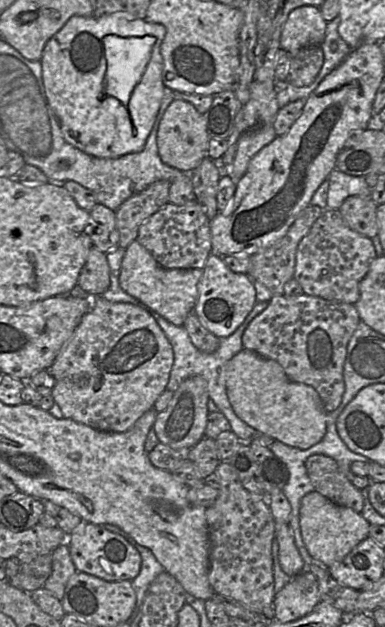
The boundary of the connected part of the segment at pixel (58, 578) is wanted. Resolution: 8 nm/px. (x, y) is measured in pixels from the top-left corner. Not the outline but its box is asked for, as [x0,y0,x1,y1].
[43,542,76,601]

